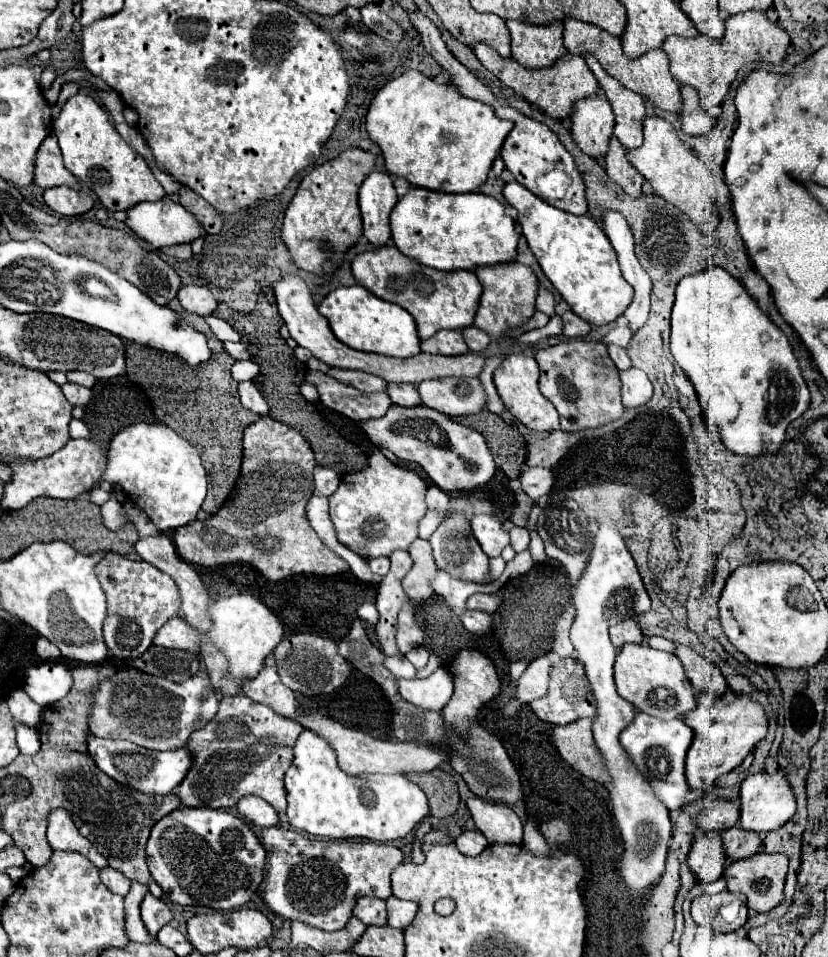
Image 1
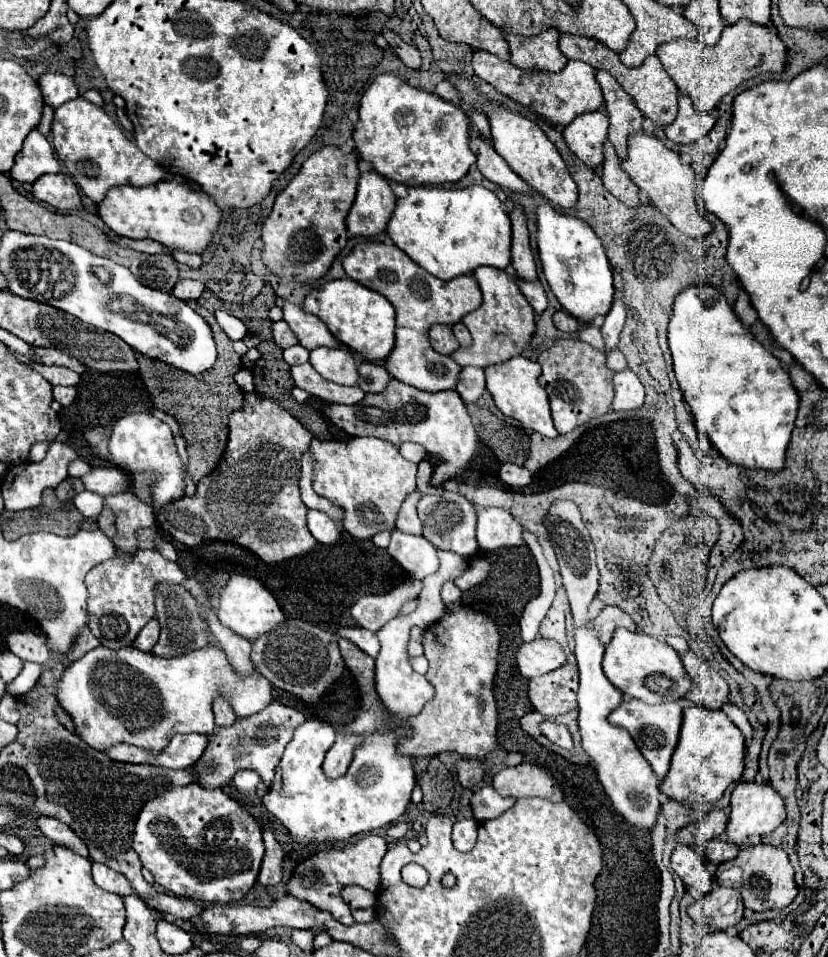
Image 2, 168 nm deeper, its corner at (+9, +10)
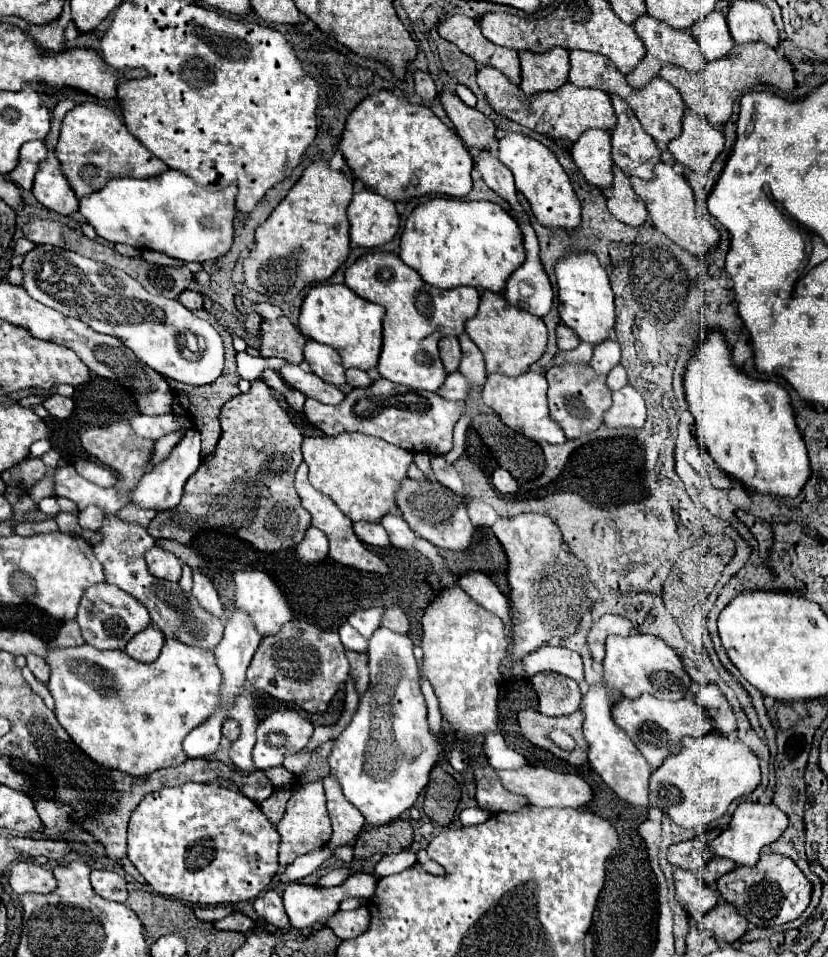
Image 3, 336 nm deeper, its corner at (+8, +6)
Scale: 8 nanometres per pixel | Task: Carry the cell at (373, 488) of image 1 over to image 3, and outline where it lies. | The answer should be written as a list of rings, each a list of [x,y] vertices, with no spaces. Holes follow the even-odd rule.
[[[354,432],[322,438],[304,438],[302,454],[304,462],[310,468],[310,484],[330,496],[352,522],[380,522],[386,512],[396,514],[394,496],[398,492],[400,480],[406,478],[408,464],[412,464],[412,452],[388,444],[382,438]]]

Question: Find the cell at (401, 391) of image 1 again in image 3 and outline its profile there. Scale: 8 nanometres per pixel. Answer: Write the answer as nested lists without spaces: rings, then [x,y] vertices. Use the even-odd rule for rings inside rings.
[[[348,368],[346,370],[346,382],[350,384],[350,386],[362,386],[362,388],[366,388],[366,386],[370,386],[372,384],[372,378],[364,372],[364,370],[356,370],[356,368]]]

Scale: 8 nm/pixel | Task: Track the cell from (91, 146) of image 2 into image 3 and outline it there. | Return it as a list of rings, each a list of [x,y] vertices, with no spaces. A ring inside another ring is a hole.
[[[94,102],[78,104],[64,116],[60,140],[56,146],[56,158],[76,198],[84,198],[92,192],[102,190],[114,176],[128,174],[134,178],[150,178],[168,170],[162,160],[150,154],[150,150],[144,148],[144,144],[128,132],[120,116],[116,116],[110,108]]]

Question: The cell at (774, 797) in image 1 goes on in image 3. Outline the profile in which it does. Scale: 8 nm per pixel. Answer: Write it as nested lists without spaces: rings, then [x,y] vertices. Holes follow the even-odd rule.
[[[742,802],[736,808],[736,812],[732,814],[730,826],[718,838],[714,838],[710,848],[712,848],[714,856],[718,856],[718,858],[734,860],[738,866],[752,866],[752,864],[758,864],[760,850],[764,846],[772,844],[774,840],[778,840],[786,828],[788,828],[788,816],[774,804],[764,806],[758,802]]]

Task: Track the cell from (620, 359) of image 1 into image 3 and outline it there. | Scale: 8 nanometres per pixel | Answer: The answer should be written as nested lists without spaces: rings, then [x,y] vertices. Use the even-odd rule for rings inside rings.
[[[616,366],[616,368],[614,368],[614,372],[610,372],[610,374],[608,374],[606,384],[608,384],[608,388],[610,388],[612,392],[614,392],[614,390],[618,390],[618,388],[624,388],[624,386],[628,384],[628,380],[626,380],[626,370],[624,370],[622,366]]]

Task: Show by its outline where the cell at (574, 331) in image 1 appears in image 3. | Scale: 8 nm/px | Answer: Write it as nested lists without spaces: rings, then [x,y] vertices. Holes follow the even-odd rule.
[[[560,324],[558,328],[556,328],[556,344],[558,344],[558,348],[560,350],[574,350],[578,344],[580,344],[580,340],[578,340],[578,336],[568,328],[568,326],[564,326],[564,324]]]

